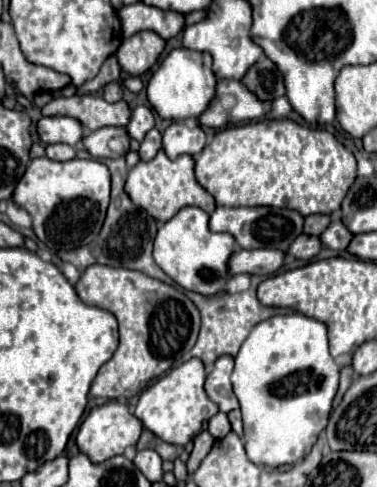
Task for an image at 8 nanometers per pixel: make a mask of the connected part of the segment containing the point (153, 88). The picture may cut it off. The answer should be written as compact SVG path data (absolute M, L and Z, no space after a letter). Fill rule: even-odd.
M181 47L181 49L173 49L161 61L159 69L151 75L147 85L147 97L159 117L179 121L179 119L199 117L209 107L215 85L217 85L217 77L213 77L209 53L197 53Z

